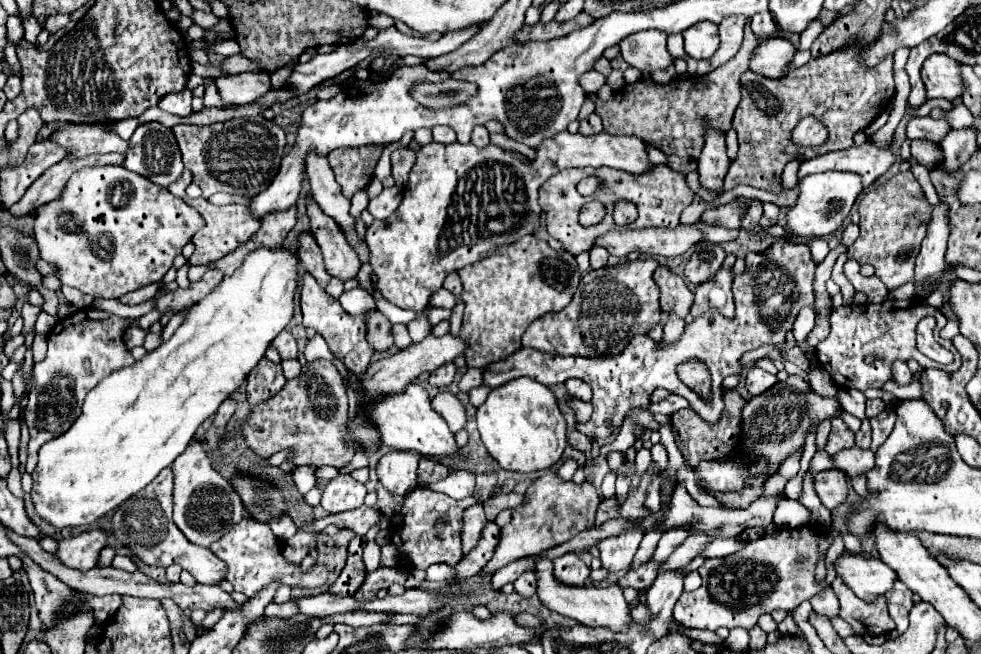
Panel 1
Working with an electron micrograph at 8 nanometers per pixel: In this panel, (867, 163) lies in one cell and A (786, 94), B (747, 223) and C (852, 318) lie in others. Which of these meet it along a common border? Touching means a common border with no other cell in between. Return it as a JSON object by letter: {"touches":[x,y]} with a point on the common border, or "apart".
{"A":{"touches":[827,151]},"B":"apart","C":"apart"}

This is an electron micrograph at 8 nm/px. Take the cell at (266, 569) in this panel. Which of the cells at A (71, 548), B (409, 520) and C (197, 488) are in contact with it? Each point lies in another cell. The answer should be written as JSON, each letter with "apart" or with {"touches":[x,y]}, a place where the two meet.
{"A":"apart","B":"apart","C":{"touches":[226,532]}}

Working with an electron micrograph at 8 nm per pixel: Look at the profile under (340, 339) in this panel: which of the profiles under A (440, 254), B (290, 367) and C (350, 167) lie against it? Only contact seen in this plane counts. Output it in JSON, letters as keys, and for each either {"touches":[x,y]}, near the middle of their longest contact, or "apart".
{"A":"apart","B":"apart","C":"apart"}

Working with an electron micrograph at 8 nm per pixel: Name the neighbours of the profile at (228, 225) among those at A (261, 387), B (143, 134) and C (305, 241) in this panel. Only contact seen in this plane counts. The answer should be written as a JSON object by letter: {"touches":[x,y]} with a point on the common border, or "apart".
{"A":"apart","B":{"touches":[177,179]},"C":"apart"}

